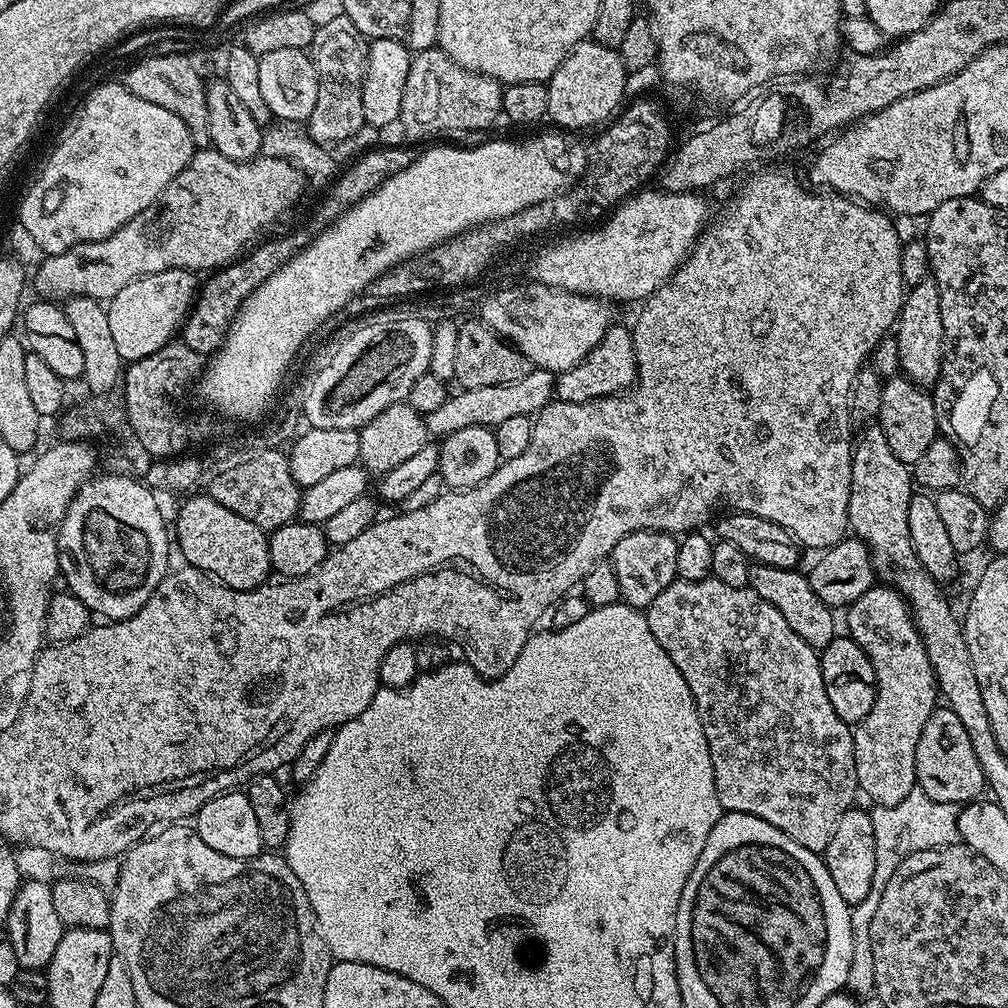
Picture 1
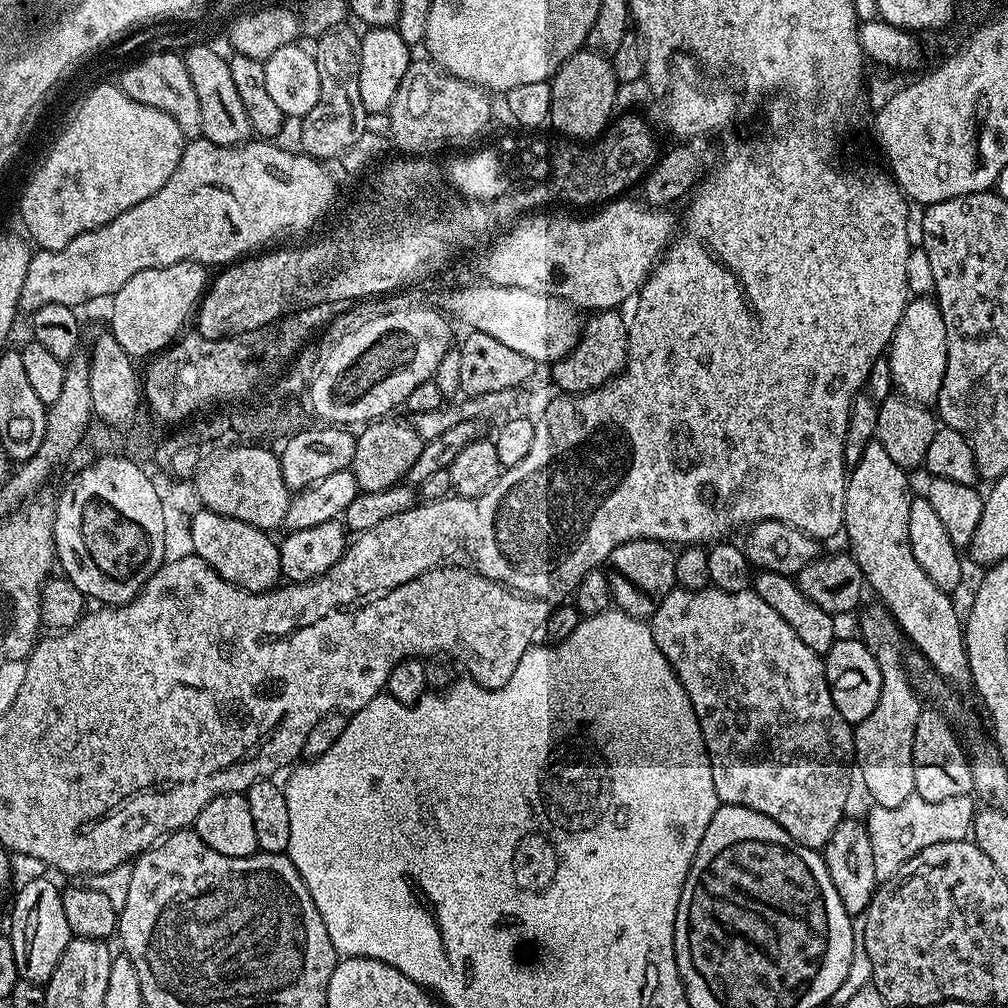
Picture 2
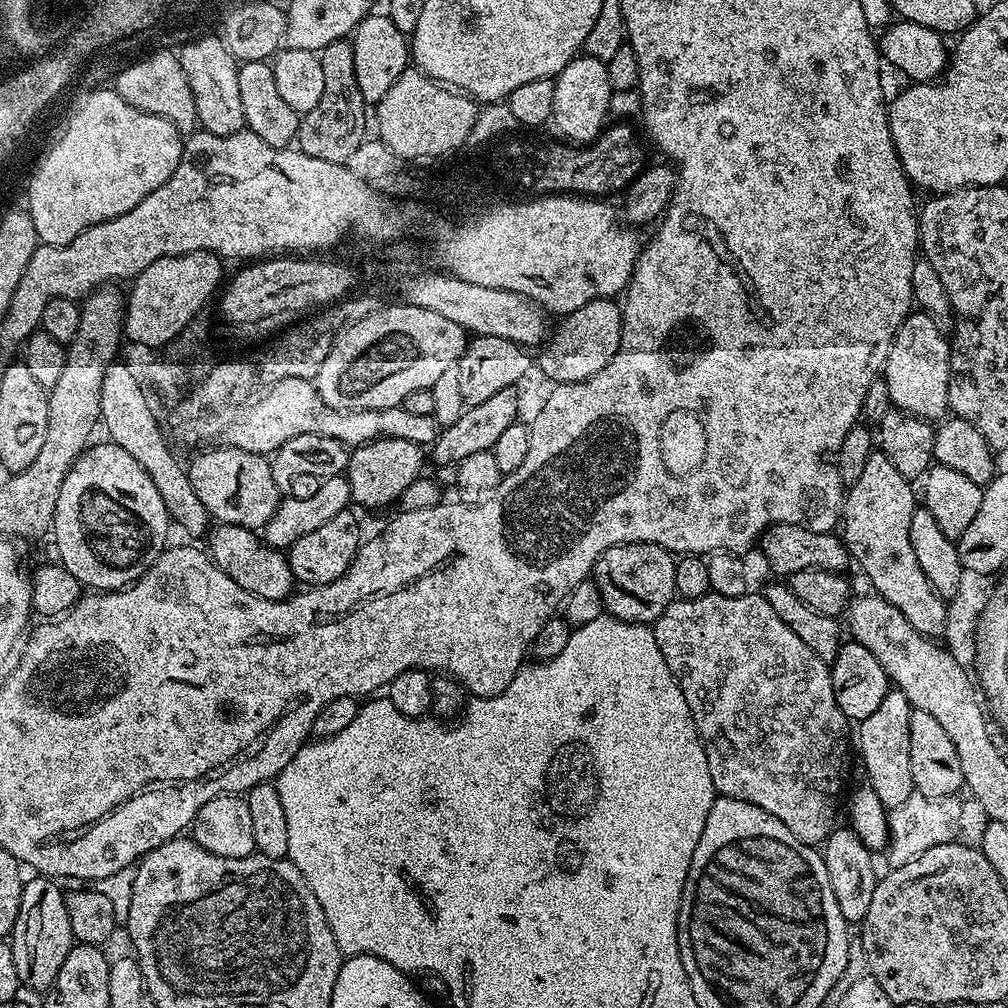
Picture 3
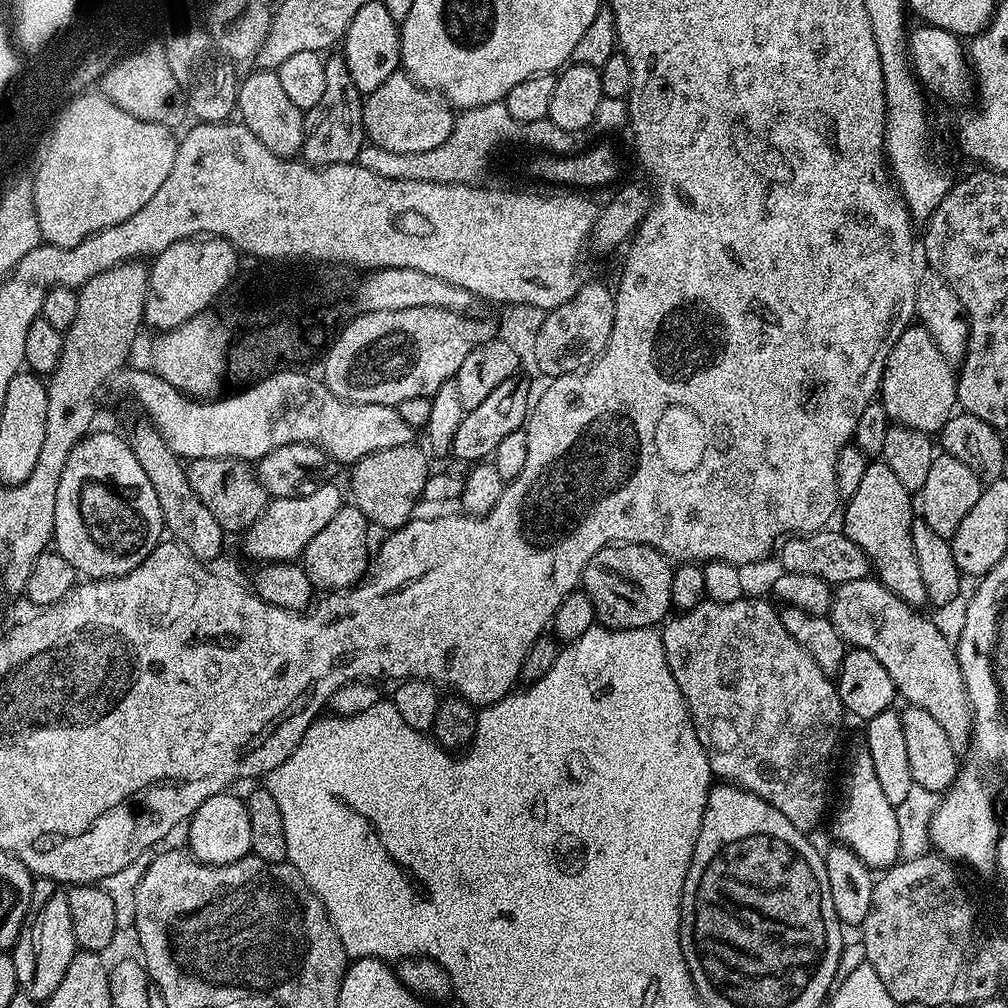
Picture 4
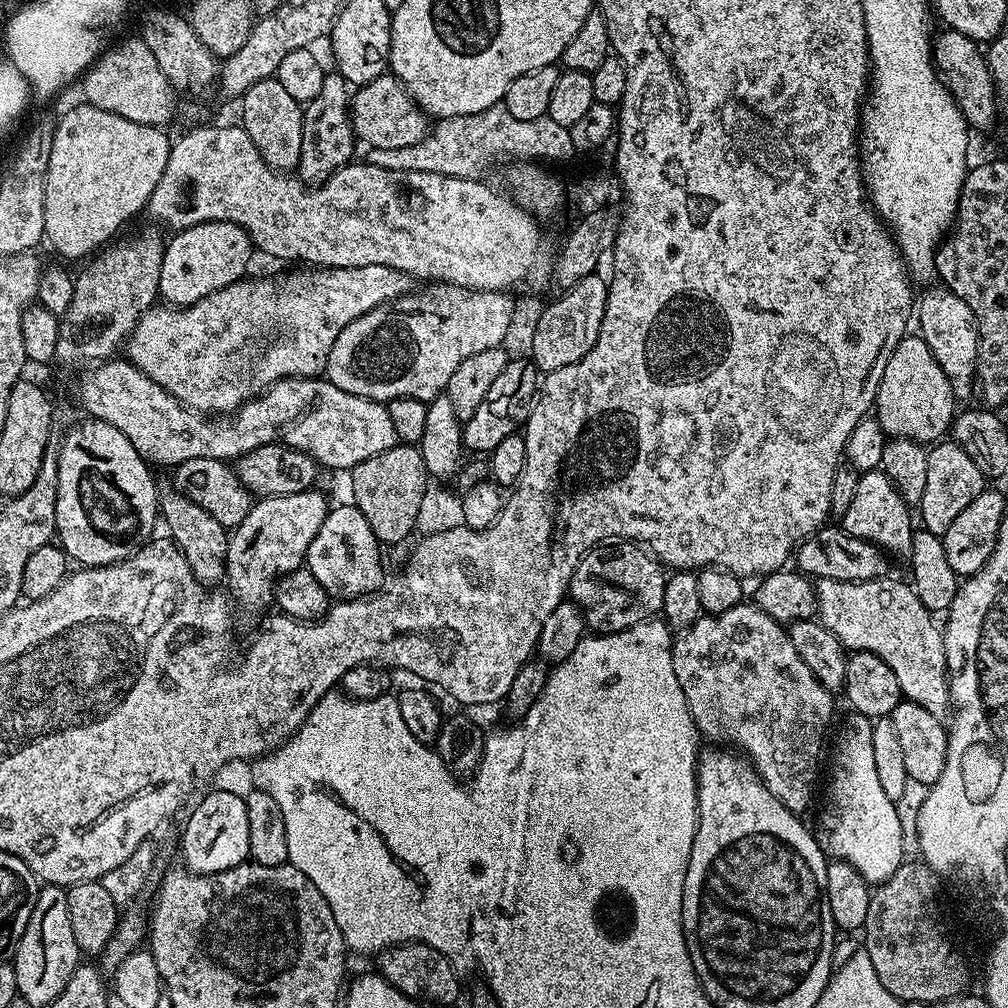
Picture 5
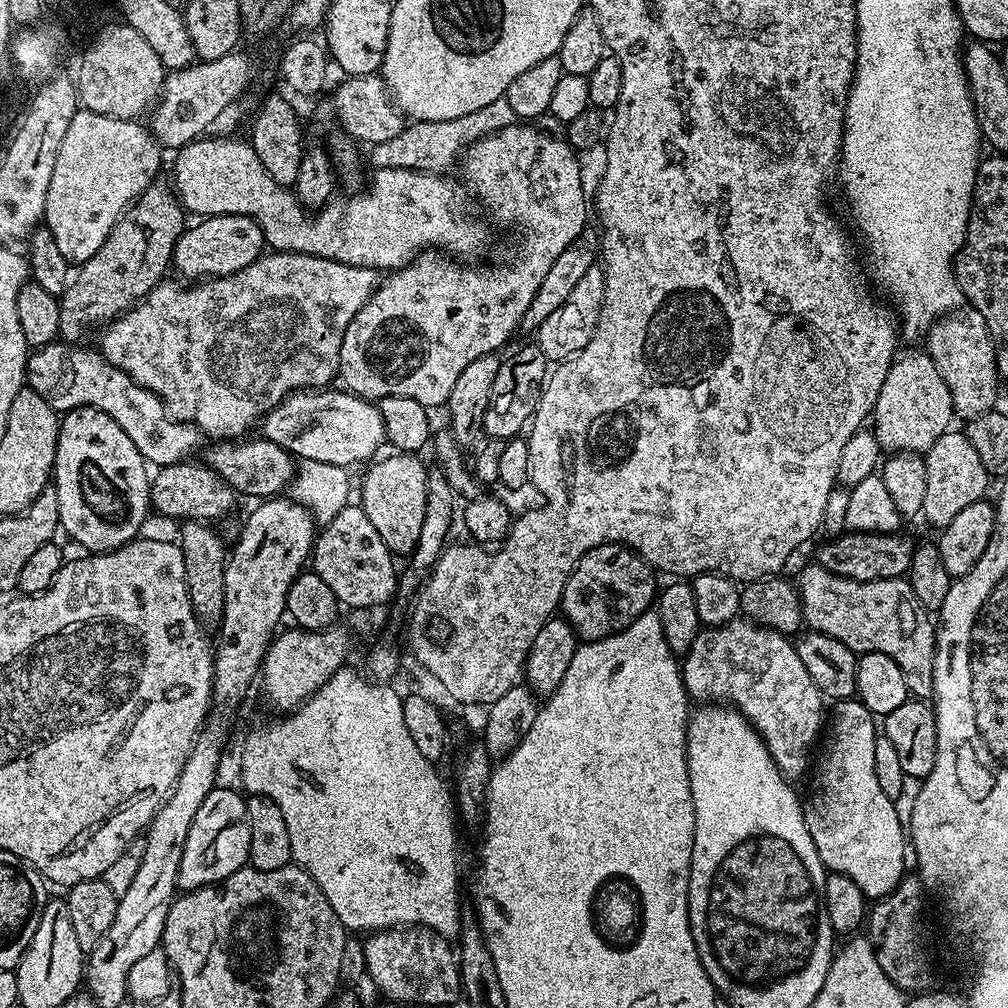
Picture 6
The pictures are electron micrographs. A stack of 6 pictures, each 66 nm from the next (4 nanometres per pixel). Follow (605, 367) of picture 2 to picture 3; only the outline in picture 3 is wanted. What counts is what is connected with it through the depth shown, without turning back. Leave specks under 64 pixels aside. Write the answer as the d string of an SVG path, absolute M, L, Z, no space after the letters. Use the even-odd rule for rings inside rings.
M615 299L586 302L586 306L567 313L561 320L564 321L557 326L556 333L543 341L539 349L540 360L538 356L538 372L540 368L541 374L552 380L553 385L582 382L598 374L598 370L618 354L624 317L621 305Z

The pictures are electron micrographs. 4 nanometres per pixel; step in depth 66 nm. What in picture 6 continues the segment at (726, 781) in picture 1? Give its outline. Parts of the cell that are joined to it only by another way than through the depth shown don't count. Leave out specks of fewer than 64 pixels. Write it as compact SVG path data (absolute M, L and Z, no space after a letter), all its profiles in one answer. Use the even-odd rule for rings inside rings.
M737 618L716 627L705 627L694 638L690 650L683 653L682 675L684 689L693 701L731 706L743 714L756 729L756 733L764 739L772 760L785 777L800 776L807 768L809 771L808 755L812 747L813 752L817 747L826 724L826 697L818 690L818 686L814 686L814 678L810 678L806 666L802 666L795 643L789 637L754 624L747 618Z

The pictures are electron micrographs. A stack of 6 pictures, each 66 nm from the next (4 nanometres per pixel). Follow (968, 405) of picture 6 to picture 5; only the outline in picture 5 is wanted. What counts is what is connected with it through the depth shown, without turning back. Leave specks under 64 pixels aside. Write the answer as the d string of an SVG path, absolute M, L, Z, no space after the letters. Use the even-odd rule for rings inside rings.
M943 286L928 288L918 296L918 334L930 346L930 354L938 358L938 366L954 390L957 401L964 402L974 396L978 384L978 365L980 364L980 327L974 318L974 310L958 295Z

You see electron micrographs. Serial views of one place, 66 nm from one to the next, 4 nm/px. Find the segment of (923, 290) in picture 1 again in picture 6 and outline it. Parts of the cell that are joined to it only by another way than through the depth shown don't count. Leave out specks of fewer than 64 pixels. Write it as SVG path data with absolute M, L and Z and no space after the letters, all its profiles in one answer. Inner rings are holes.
M927 351L908 352L902 356L893 359L886 382L882 382L874 409L874 431L885 453L926 454L930 446L934 446L934 442L938 442L938 438L942 438L942 434L953 427L950 390L946 390L946 382L942 382L942 374L938 374Z

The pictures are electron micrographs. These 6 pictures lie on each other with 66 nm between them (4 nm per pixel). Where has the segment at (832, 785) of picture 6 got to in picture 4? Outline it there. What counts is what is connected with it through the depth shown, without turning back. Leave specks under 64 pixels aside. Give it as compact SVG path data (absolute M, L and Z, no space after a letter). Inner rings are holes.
M860 750L848 764L848 773L840 788L840 809L832 820L832 832L839 843L854 850L854 854L873 870L887 870L900 860L896 809L886 802L878 774L874 774L874 758L870 758L867 750Z

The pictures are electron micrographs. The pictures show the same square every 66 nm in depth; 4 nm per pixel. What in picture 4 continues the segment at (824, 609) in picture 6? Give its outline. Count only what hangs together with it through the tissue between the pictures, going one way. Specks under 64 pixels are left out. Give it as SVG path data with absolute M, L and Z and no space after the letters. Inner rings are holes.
M872 579L846 582L833 591L832 624L845 645L870 650L886 666L899 699L905 700L905 705L926 710L942 726L956 753L963 753L972 739L972 707L953 641L948 641L943 630L920 613L923 611L907 604L899 591L891 592L887 583Z

